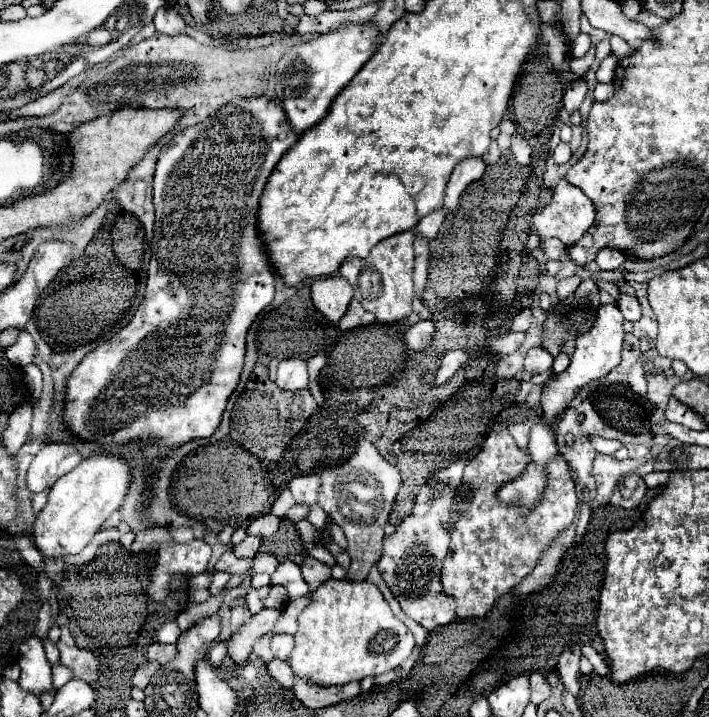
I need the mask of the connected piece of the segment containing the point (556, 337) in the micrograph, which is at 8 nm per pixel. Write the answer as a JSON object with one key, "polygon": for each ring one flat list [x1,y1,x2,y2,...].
{"polygon":[[586,279,580,283,574,295,560,301,558,307,548,313,544,347,552,353,552,357,560,353,560,345,566,339,574,339,592,327,592,321,596,321,598,307,598,285,592,279]]}

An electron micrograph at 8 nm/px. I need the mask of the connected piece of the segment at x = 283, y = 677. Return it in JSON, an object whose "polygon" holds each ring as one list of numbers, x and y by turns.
{"polygon":[[274,659,268,663,268,673,286,689,292,689,294,687,294,673,290,669,288,663,280,661,280,659]]}

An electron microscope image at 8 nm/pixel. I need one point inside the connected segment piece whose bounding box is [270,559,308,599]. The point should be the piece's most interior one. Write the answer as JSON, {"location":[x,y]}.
{"location":[288,574]}

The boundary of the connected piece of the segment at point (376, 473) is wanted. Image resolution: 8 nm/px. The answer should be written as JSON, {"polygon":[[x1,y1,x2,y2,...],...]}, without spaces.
{"polygon":[[364,437,358,439,356,451,348,461,344,461,338,467,328,467,322,471,318,505,326,511,332,523,336,523,348,537,348,555,352,557,352,565,348,569,350,581,366,579,370,567,378,563,378,559,382,557,384,525,388,523,400,483,400,471,394,465,390,465,378,453,378,449]]}

